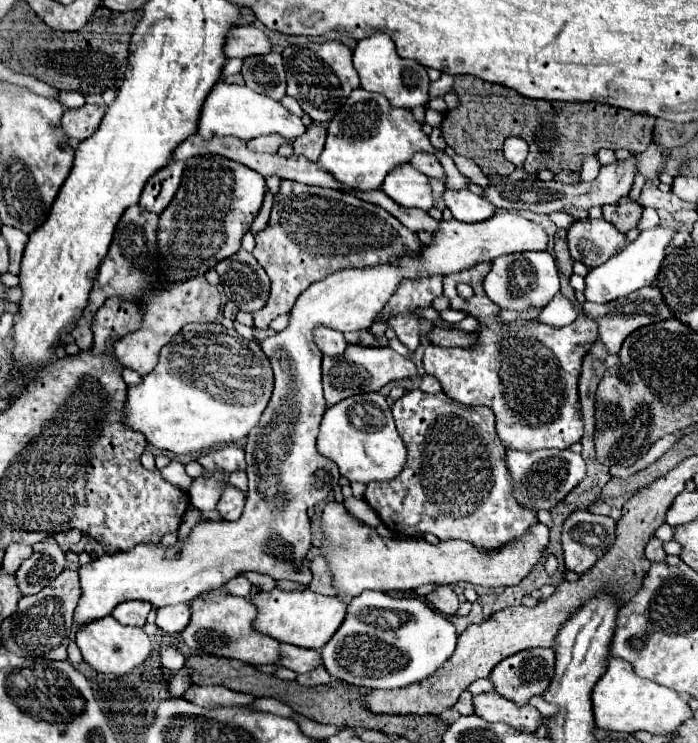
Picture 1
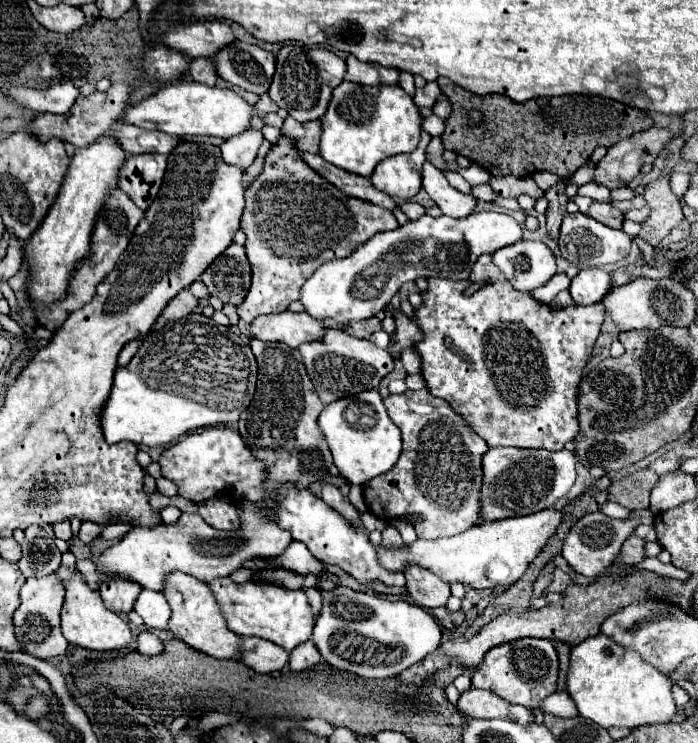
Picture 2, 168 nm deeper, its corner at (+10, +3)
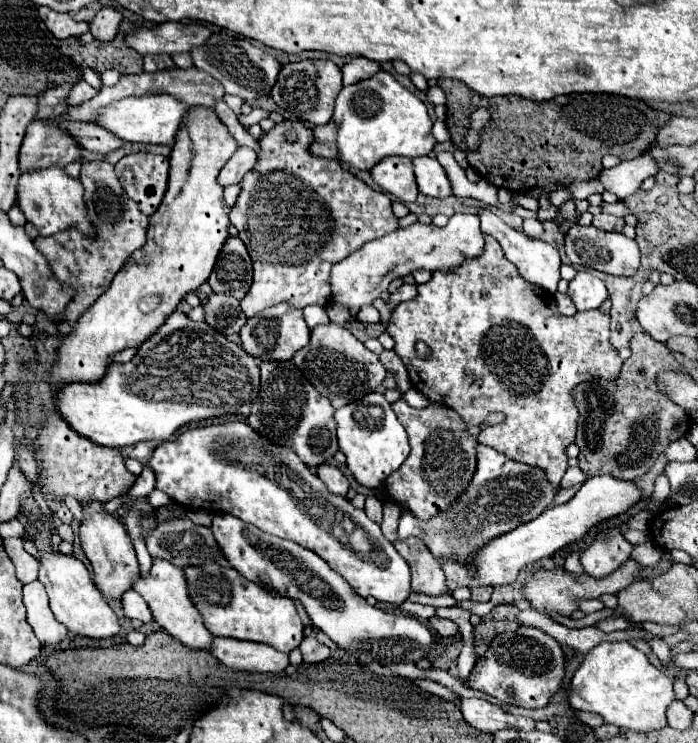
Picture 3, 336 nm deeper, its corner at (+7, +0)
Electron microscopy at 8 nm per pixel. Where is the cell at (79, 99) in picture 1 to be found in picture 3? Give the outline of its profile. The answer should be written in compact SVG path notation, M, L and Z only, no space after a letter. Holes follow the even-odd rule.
M79 81L79 83L75 83L75 85L71 87L71 91L69 91L67 99L65 99L65 105L69 105L69 107L71 107L71 105L79 105L79 103L91 99L95 93L97 93L97 91L95 91L87 81Z

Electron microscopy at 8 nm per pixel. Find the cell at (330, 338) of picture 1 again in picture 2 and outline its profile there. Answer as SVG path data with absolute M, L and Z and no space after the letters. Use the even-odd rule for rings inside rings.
M280 312L258 316L250 324L250 336L264 342L284 342L290 348L298 348L304 342L314 342L324 336L320 320L306 312Z

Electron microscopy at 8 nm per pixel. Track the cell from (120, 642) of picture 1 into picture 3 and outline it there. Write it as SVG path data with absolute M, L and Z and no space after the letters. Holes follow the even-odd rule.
M25 541L25 551L39 559L39 581L47 589L51 611L59 619L59 623L63 623L73 635L83 635L91 639L109 639L119 635L121 625L117 615L107 605L103 595L91 581L87 567L79 559L75 559L73 555L61 555L61 553L39 555L33 543L27 543L27 541Z

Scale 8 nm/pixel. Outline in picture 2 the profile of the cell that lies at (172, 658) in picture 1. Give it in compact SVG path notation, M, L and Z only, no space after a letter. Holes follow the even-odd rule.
M144 630L144 632L138 634L138 652L156 656L156 654L162 652L162 640L158 640L152 632Z

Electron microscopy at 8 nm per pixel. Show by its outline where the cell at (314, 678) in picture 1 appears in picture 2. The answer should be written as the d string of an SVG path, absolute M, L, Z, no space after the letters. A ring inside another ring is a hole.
M306 640L304 644L298 644L298 648L294 648L290 652L290 668L294 672L302 672L306 668L312 668L320 660L322 660L322 656L320 656L320 652L318 652L318 648L314 646L312 640Z

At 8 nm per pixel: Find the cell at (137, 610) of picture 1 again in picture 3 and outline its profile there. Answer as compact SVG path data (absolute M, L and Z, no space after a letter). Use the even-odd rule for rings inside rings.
M87 503L83 505L83 509L85 509L85 519L81 523L79 537L81 537L81 547L93 565L93 581L97 589L103 593L103 597L119 601L125 591L133 589L133 583L141 575L133 543L123 523L117 521L113 515L105 513L101 509L101 503Z

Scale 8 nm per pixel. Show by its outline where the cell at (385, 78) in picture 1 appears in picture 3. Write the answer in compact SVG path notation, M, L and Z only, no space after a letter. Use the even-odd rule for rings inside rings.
M355 57L343 65L343 85L353 85L357 81L369 79L379 71L381 71L381 65L377 61L369 61L365 57Z

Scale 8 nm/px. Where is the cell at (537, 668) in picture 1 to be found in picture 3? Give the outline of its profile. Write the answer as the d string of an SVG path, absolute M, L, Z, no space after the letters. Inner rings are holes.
M519 627L517 631L507 631L497 635L485 657L473 667L467 685L479 689L487 695L497 697L503 703L519 705L525 709L545 707L551 697L561 689L565 677L565 655L561 645L547 633L535 627Z

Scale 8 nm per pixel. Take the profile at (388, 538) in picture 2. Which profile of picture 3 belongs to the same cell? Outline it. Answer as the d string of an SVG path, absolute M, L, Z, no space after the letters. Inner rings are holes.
M409 537L403 541L395 541L393 547L411 567L411 589L415 593L431 597L449 593L443 569L439 567L437 559L431 555L431 551L425 547L421 539Z

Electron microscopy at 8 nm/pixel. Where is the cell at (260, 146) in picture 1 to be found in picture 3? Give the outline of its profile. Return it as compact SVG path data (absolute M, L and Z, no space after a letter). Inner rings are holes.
M237 147L233 157L221 169L219 183L223 187L227 187L231 183L239 183L243 179L243 175L253 169L255 163L257 163L257 155L255 155L253 149L249 149L249 147Z

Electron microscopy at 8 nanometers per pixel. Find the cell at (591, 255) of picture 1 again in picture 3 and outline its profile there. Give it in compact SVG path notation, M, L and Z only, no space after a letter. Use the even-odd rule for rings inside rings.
M579 223L573 225L565 235L565 253L573 265L579 263L583 267L591 267L611 275L635 275L639 269L640 250L635 239L629 239L623 233L597 231L597 227L593 225L589 227L583 227Z

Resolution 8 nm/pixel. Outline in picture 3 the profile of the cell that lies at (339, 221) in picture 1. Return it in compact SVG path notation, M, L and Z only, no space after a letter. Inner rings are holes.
M283 121L277 123L269 133L259 139L261 155L255 167L243 177L239 199L229 215L231 223L239 229L239 237L245 243L251 261L253 261L253 285L247 295L241 299L241 309L247 319L257 315L259 311L289 303L297 309L307 305L329 305L329 267L353 251L357 251L363 243L383 237L395 229L399 229L399 221L391 211L391 201L385 193L367 187L361 179L351 175L337 159L315 157L309 153L309 145L313 141L313 133L299 121ZM287 133L295 133L295 141L287 141Z

